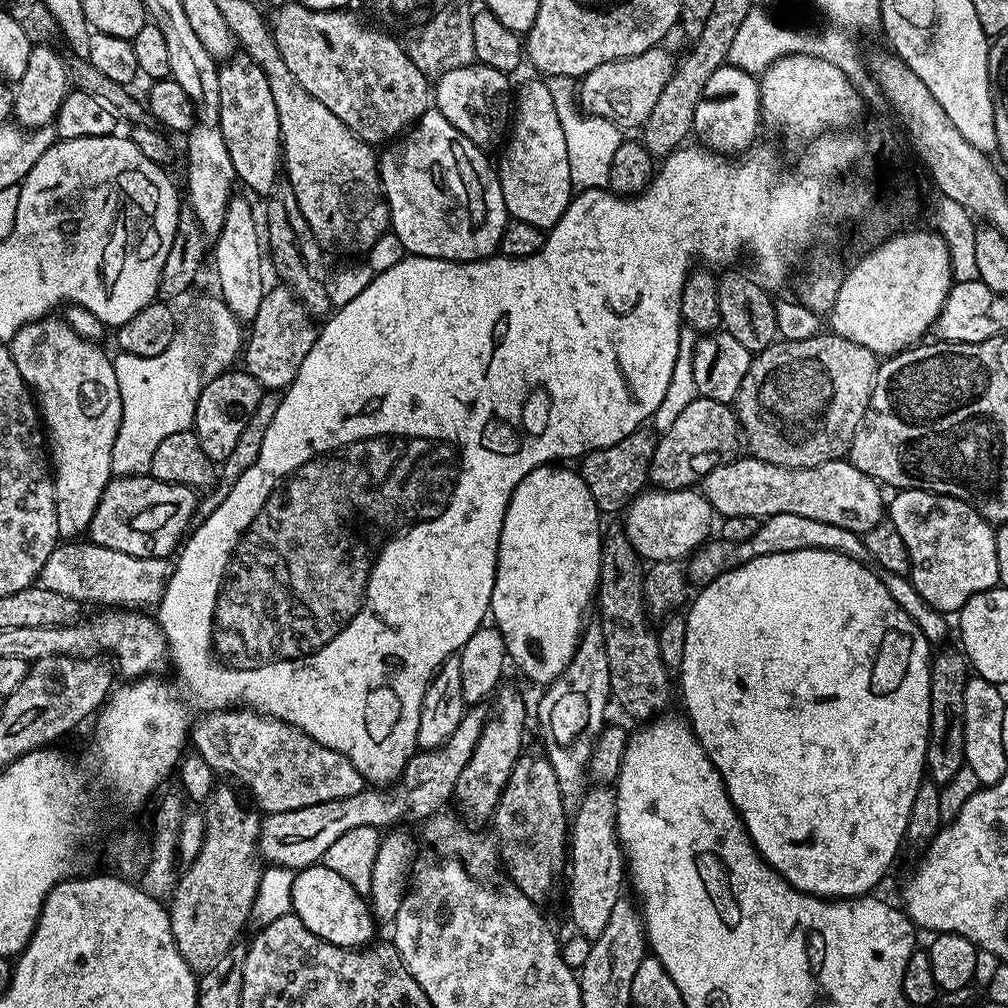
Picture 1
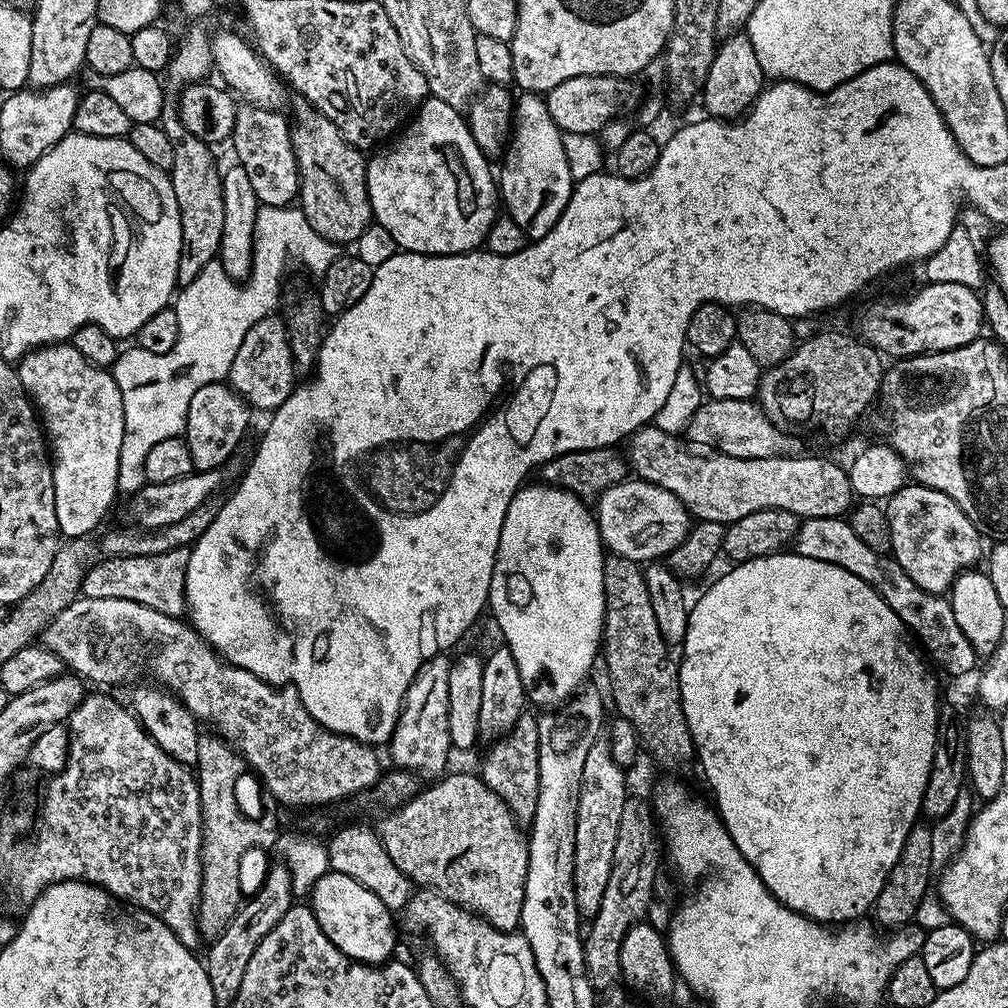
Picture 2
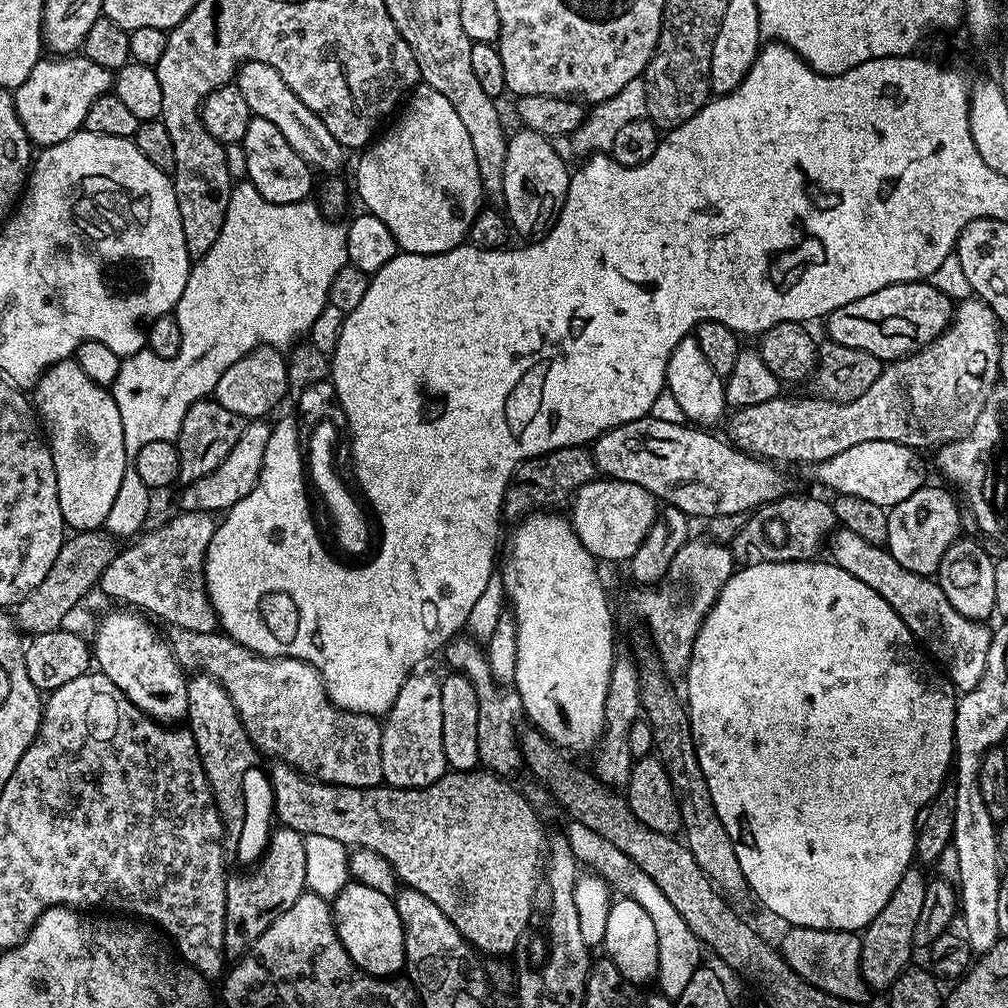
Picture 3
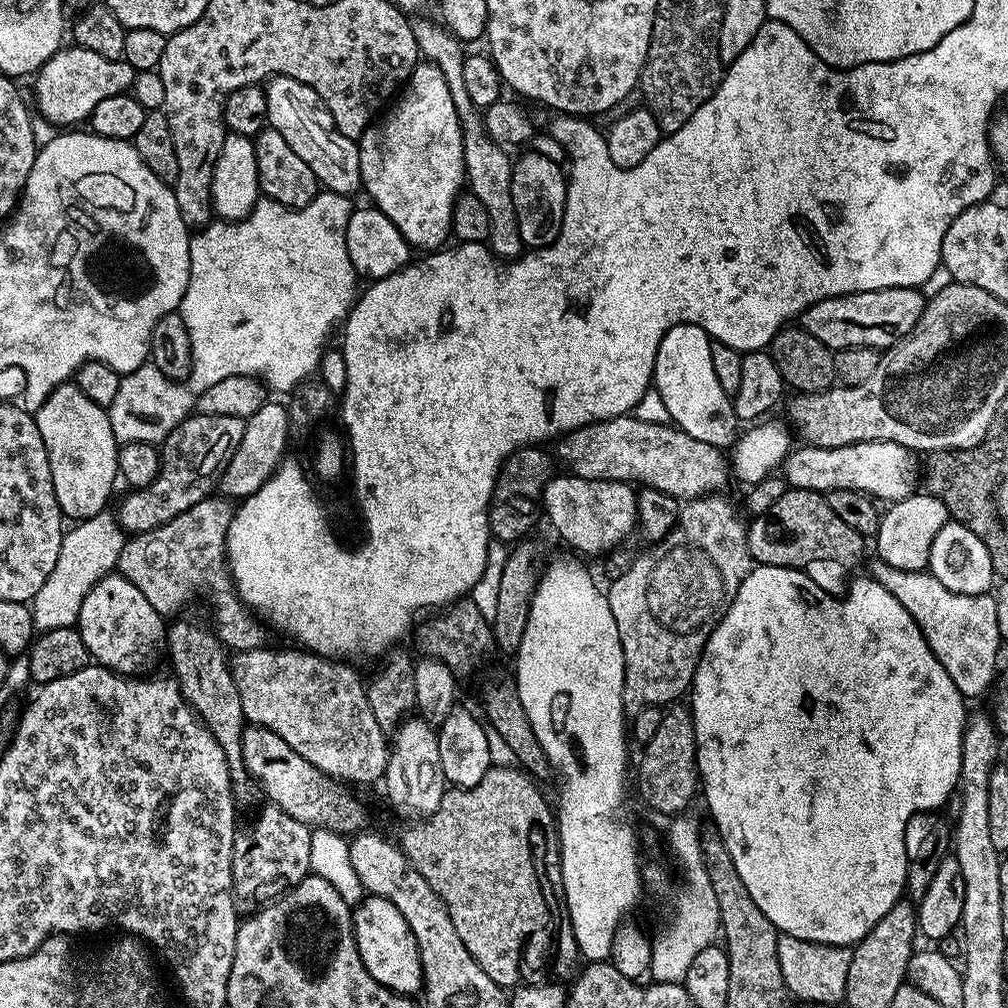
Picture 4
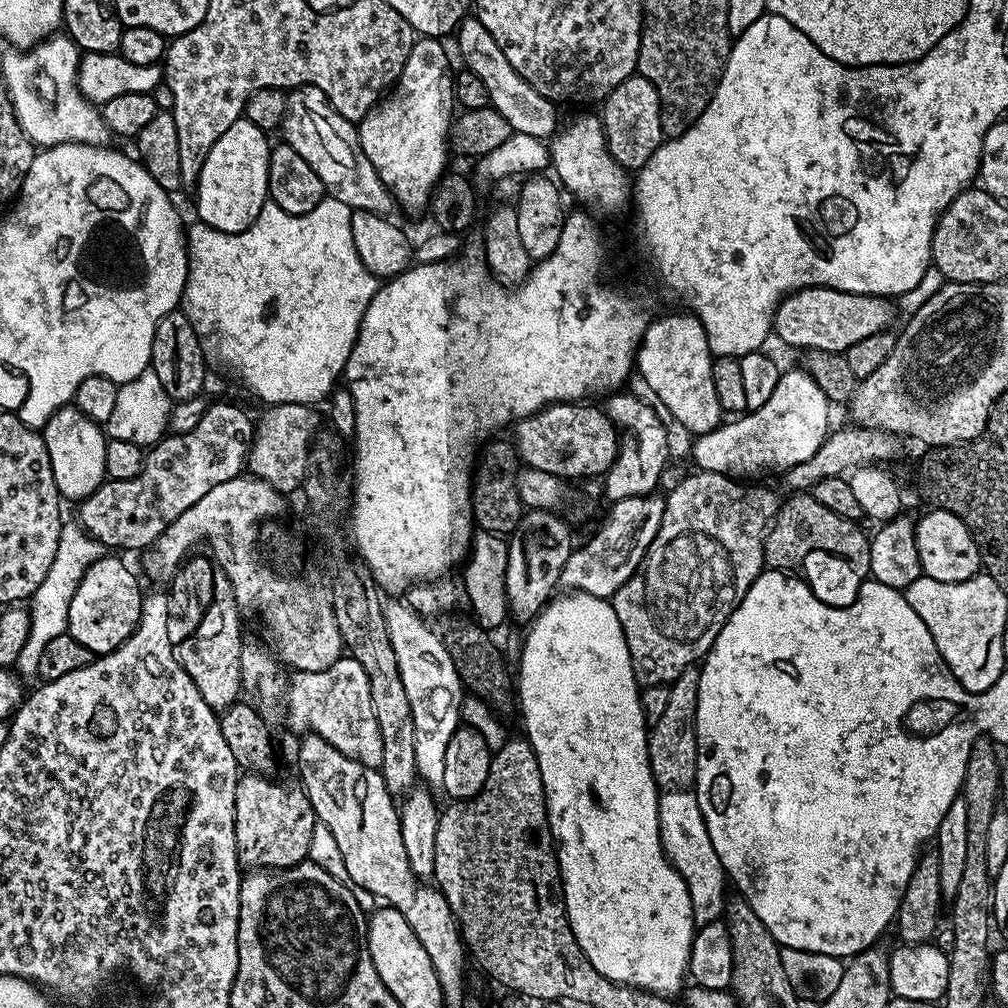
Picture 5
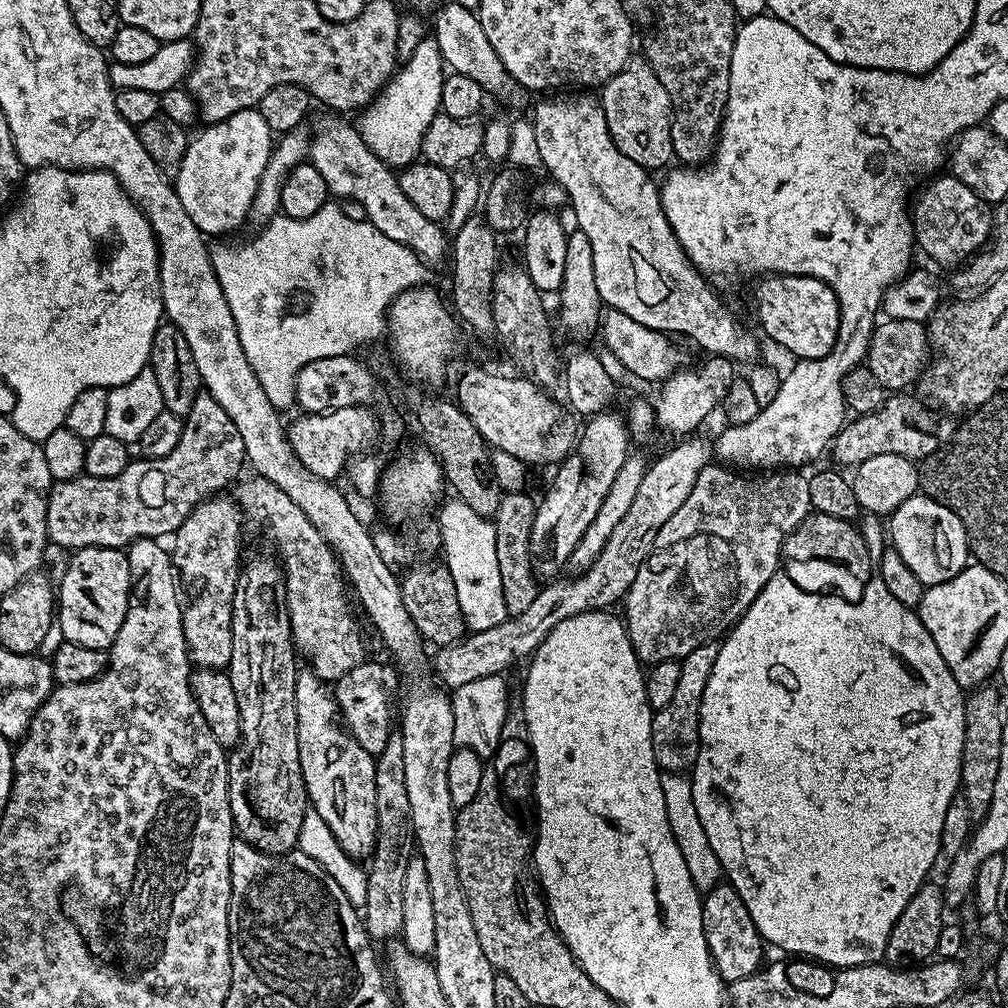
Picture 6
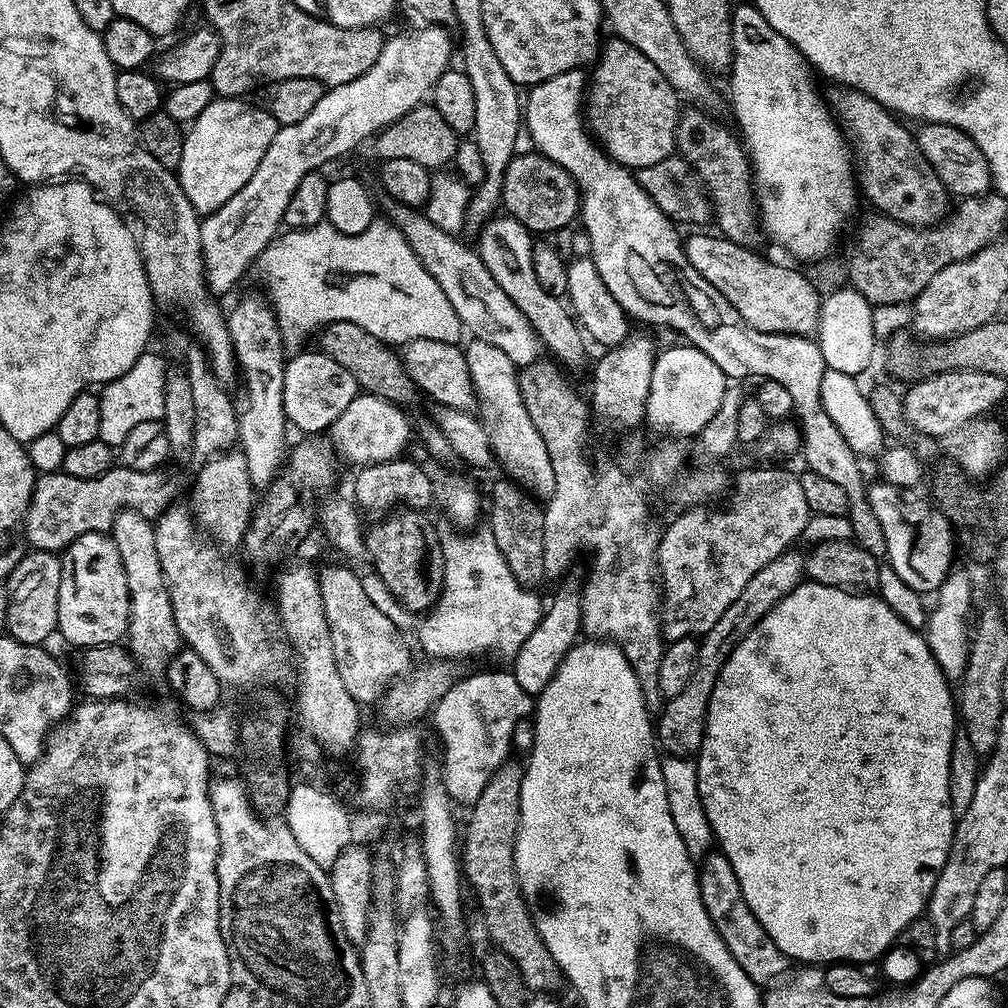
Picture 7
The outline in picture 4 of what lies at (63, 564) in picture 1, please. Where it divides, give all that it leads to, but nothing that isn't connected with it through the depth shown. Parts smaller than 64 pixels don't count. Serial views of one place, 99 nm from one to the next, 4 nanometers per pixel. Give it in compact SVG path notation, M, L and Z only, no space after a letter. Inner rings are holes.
M209 498L154 530L135 533L124 541L118 572L138 586L146 602L165 618L171 618L195 600L208 604L216 637L225 649L238 653L265 647L266 628L253 609L244 607L232 582L227 546L233 511L227 499Z

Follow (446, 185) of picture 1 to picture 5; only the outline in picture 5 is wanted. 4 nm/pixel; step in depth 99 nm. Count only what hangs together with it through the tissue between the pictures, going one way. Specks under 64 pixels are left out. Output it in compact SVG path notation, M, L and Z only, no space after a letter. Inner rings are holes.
M434 36L413 39L410 58L406 58L406 66L402 66L402 74L396 79L394 87L358 124L360 145L366 158L370 158L370 166L374 166L378 178L382 178L386 190L390 190L397 205L408 212L420 212L423 208L425 211L429 207L436 183L449 167L450 133L454 119L454 67L452 68L451 62L448 61L448 52L444 49L444 44L443 39Z

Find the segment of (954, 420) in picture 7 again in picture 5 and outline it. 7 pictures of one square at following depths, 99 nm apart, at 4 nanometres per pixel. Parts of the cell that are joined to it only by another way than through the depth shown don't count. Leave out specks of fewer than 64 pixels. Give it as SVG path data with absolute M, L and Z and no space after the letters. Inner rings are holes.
M851 426L852 428L842 428L838 432L833 431L814 450L814 458L806 458L806 462L798 462L798 466L790 466L788 472L783 473L782 480L784 484L796 494L804 494L811 490L822 478L834 478L835 476L844 476L864 465L875 465L882 460L892 460L900 452L901 437L895 436L892 432L883 432L877 428L861 428Z

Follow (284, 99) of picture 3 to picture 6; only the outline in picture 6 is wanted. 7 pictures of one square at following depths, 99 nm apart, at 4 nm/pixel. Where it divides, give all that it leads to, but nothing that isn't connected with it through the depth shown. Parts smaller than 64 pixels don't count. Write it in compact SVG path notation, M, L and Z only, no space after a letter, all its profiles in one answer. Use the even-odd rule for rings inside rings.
M336 118L324 124L310 140L310 162L322 174L329 193L341 201L353 200L364 207L363 215L378 231L394 242L406 246L429 265L436 264L450 252L450 236L437 221L426 218L402 194L399 175L384 164L362 142L359 127Z

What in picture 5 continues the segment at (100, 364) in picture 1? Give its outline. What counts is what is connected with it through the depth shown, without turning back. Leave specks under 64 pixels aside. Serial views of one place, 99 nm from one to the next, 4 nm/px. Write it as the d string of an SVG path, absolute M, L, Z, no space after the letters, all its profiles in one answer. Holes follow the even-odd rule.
M65 406L56 411L42 429L46 454L50 454L50 470L54 470L54 486L65 501L85 500L106 479L106 446L109 437L105 429L95 424L82 410Z

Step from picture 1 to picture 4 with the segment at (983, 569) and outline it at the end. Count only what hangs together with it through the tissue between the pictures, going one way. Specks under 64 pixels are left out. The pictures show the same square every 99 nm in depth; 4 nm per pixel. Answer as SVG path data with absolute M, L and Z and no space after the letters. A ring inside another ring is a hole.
M915 494L905 500L889 503L883 509L874 537L876 552L880 555L877 557L883 563L894 566L894 570L925 571L934 534L938 534L938 530L942 530L942 526L949 523L949 520L946 506L938 497L929 494Z

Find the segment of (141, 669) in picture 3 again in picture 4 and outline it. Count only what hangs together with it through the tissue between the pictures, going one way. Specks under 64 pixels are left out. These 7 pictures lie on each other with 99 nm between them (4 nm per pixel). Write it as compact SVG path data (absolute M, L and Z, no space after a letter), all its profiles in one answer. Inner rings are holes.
M109 574L102 577L90 590L90 594L84 596L80 607L78 631L82 642L86 642L88 655L97 665L111 668L113 672L121 674L135 673L135 668L140 668L156 651L161 651L166 640L166 620L161 616L150 602L146 602L142 590L134 586L132 582L119 574Z

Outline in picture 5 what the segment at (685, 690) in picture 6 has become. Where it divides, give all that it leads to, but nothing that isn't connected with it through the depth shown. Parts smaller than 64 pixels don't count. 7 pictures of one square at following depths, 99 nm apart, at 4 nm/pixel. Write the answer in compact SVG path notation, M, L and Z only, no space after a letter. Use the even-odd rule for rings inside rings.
M686 669L668 688L670 699L662 718L650 725L648 757L656 787L666 791L688 790L696 783L696 711L698 710L699 671Z

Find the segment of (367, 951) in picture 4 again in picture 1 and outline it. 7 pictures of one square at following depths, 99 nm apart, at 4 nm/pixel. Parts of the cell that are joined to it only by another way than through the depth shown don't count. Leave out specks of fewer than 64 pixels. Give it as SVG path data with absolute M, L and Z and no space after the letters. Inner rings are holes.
M324 864L301 868L294 878L292 912L318 938L343 948L363 948L373 943L378 921L368 908L367 899L350 882Z

